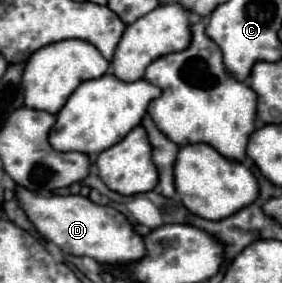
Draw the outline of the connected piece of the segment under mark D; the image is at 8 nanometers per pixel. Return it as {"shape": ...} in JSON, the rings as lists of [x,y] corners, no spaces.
{"shape":[[[16,186],[18,206],[26,212],[28,220],[36,226],[36,230],[52,244],[60,246],[66,254],[74,256],[90,256],[96,262],[114,262],[126,264],[142,258],[146,254],[142,238],[134,232],[132,224],[126,216],[110,206],[98,206],[80,194],[70,196],[42,196],[32,194],[24,186]]]}

